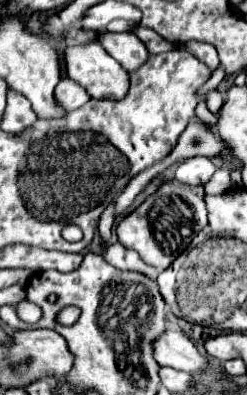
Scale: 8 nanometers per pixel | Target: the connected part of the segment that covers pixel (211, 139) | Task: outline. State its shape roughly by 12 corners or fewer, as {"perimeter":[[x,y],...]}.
{"perimeter":[[190,123],[174,151],[154,169],[162,173],[194,155],[222,155],[226,145],[208,127]]}

